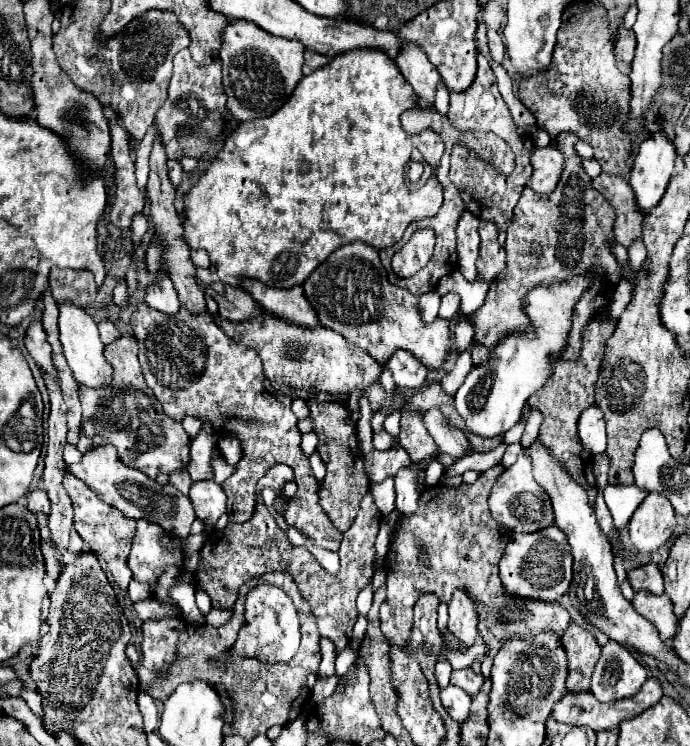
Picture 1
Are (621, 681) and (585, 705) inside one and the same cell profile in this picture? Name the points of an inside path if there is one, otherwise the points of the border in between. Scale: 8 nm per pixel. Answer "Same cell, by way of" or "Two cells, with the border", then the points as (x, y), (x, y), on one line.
Two cells, with the border (591, 693), (603, 703), (628, 699), (640, 692), (650, 676)

